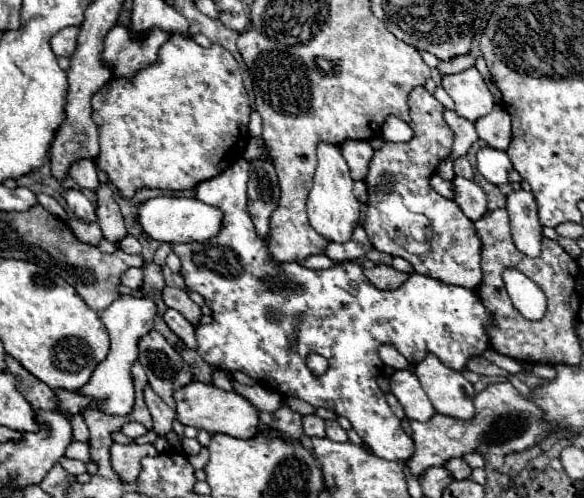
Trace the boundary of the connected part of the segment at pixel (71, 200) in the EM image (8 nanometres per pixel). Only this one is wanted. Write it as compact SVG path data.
M67 189L63 197L67 201L67 207L75 213L75 217L83 221L97 221L95 207L89 203L89 199L79 189Z

